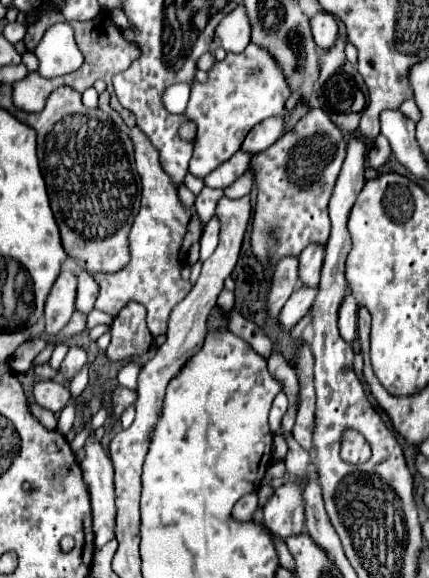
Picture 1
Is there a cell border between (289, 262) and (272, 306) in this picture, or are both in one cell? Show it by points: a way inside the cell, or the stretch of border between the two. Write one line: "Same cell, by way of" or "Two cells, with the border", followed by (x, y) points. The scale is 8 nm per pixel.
Same cell, by way of (277, 280)

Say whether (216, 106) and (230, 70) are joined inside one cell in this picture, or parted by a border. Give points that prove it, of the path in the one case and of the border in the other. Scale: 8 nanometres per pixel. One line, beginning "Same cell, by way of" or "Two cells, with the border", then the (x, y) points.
Same cell, by way of (222, 90)

